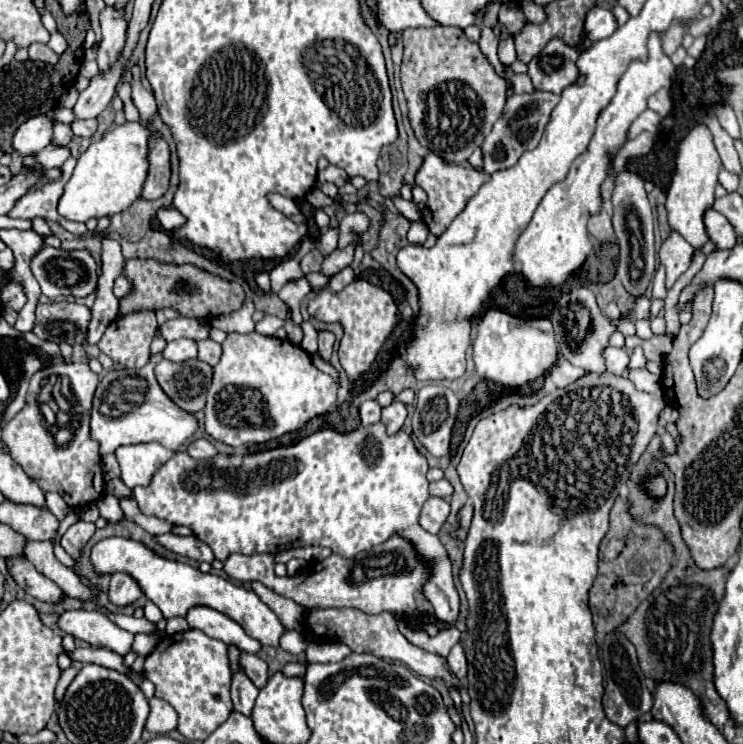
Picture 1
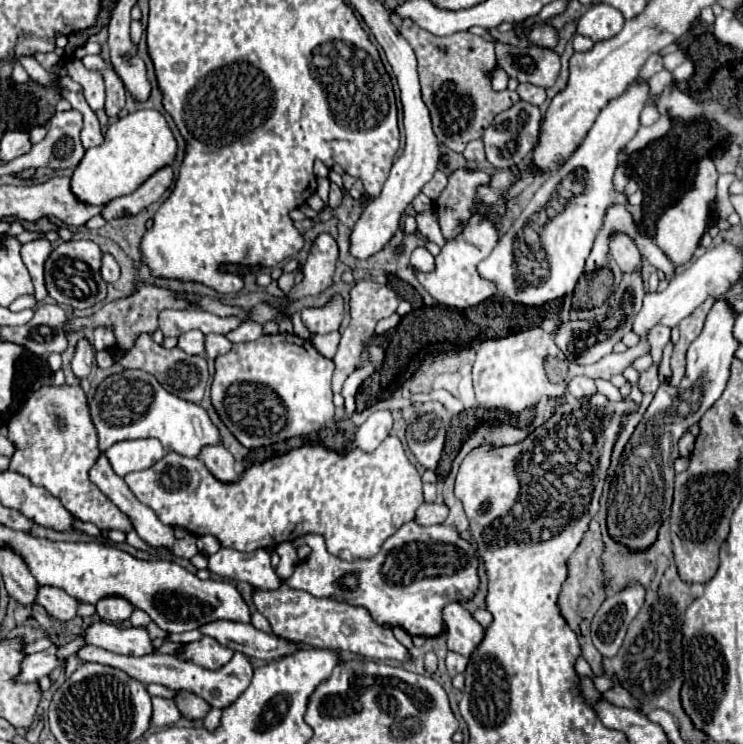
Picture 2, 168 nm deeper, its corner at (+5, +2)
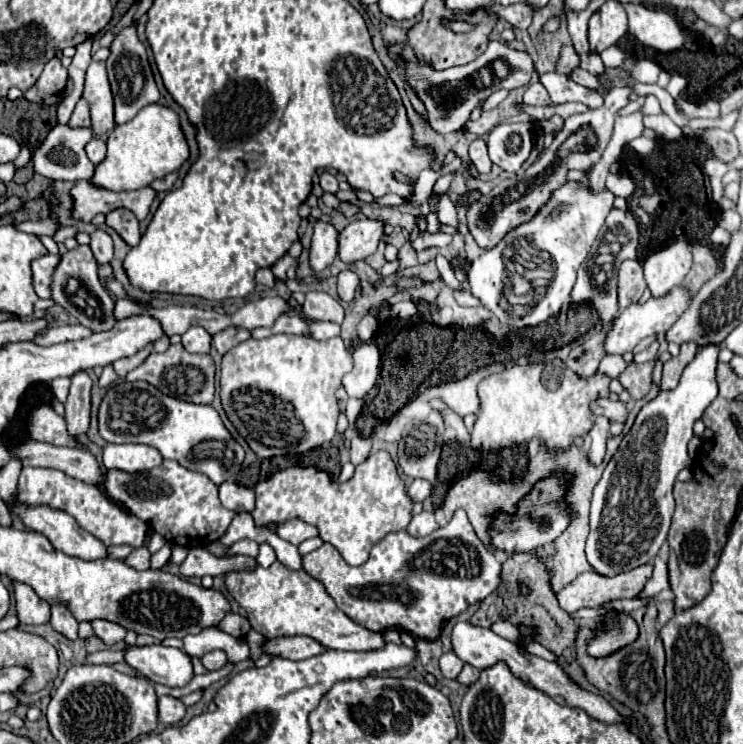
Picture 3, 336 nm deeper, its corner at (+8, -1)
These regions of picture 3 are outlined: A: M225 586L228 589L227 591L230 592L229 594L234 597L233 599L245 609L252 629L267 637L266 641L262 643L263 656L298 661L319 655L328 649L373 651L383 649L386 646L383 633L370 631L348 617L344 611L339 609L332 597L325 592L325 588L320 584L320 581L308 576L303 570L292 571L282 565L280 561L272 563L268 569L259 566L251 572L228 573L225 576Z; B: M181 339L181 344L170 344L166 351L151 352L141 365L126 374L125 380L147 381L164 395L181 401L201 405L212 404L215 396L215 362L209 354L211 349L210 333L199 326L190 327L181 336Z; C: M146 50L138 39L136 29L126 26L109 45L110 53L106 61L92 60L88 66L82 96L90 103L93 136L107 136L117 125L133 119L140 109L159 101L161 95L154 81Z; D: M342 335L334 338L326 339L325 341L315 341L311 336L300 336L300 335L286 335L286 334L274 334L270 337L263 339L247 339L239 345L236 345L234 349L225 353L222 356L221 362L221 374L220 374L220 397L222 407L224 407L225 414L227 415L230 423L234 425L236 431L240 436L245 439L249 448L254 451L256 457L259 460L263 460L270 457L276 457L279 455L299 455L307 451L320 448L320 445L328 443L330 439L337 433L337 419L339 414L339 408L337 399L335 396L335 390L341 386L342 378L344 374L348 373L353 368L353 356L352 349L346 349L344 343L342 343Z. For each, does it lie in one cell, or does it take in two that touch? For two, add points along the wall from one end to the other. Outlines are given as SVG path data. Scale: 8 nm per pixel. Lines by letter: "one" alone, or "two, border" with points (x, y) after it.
A: two, border (267, 638), (285, 635), (304, 635), (316, 640), (325, 649)
B: two, border (180, 344), (190, 353), (208, 354)
C: two, border (105, 62), (106, 76), (113, 98), (113, 116), (117, 124)
D: one

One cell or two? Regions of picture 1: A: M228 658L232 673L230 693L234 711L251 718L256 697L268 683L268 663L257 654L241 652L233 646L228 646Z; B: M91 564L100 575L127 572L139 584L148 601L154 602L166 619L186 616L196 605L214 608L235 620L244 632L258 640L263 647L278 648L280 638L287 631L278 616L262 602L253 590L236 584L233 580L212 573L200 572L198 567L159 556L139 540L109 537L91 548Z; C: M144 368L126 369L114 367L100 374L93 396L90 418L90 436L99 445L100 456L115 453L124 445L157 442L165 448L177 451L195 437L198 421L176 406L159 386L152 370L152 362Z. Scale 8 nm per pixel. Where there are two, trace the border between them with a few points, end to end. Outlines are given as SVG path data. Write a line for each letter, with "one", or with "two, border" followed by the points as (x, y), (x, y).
A: two, border (242, 652), (239, 656), (239, 664), (247, 677), (259, 689)
B: one
C: one

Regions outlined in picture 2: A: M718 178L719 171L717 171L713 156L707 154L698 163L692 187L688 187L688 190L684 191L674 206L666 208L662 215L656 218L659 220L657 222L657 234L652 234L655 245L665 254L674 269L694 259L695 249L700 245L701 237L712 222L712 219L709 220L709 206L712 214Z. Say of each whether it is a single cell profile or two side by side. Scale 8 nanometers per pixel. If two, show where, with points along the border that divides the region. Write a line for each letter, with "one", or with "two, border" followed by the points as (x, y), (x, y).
A: one

